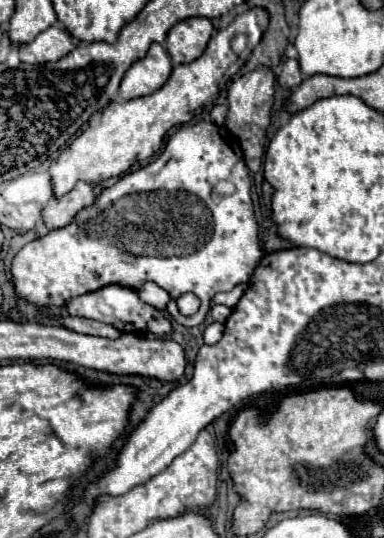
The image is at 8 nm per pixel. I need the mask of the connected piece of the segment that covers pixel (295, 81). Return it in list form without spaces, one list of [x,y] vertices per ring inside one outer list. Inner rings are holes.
[[[285,60],[281,64],[281,72],[277,76],[277,82],[281,88],[295,88],[303,82],[303,74],[301,74],[301,68],[299,68],[299,62],[297,60]]]

